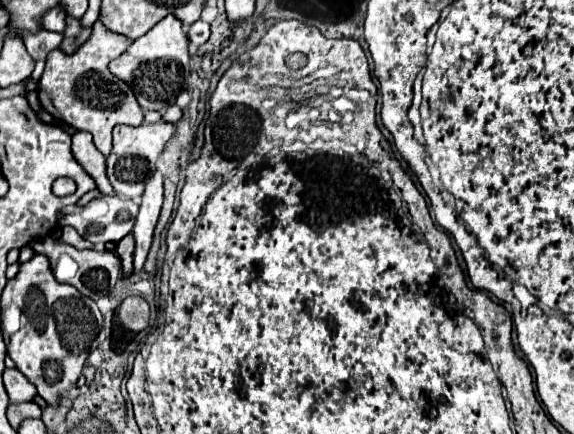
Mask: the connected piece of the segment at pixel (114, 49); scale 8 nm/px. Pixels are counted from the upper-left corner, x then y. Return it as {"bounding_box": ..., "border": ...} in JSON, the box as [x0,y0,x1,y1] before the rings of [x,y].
{"bounding_box":[38,21,144,155],"border":[[[96,21],[92,25],[88,41],[84,41],[84,45],[80,45],[76,53],[64,55],[60,49],[56,49],[48,55],[46,69],[38,83],[42,107],[70,127],[92,133],[94,145],[104,155],[112,151],[114,125],[124,123],[136,127],[144,121],[144,109],[138,105],[132,87],[128,83],[122,83],[122,79],[116,79],[112,71],[108,71],[108,63],[122,55],[130,43],[132,41],[116,35],[116,31],[108,31],[104,23]]]}

